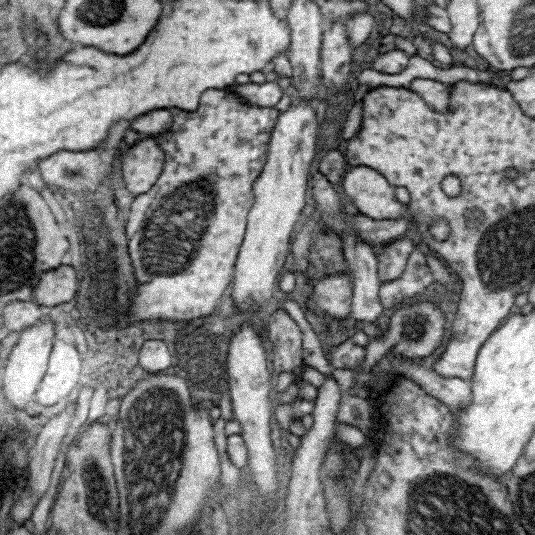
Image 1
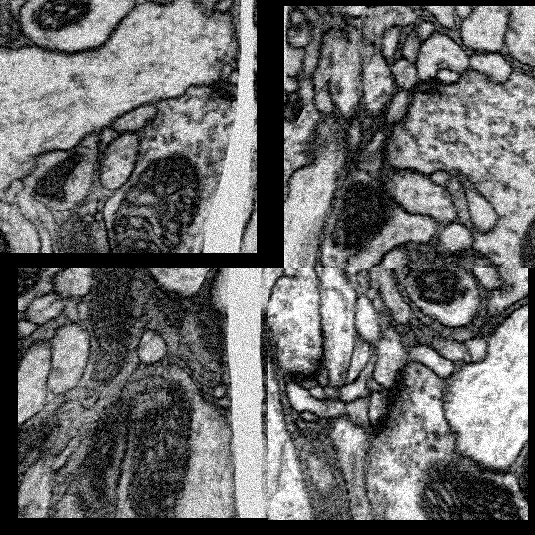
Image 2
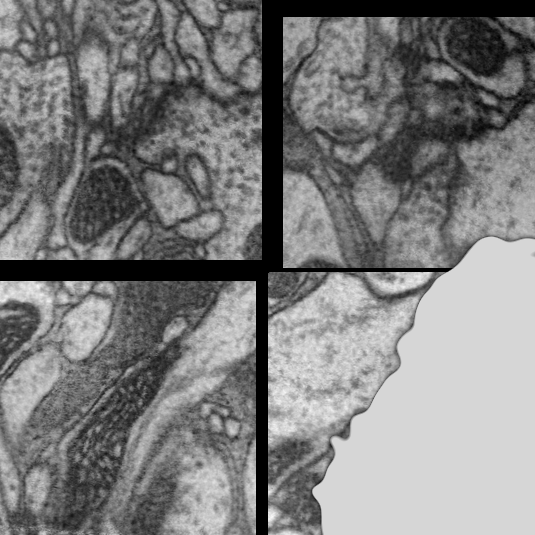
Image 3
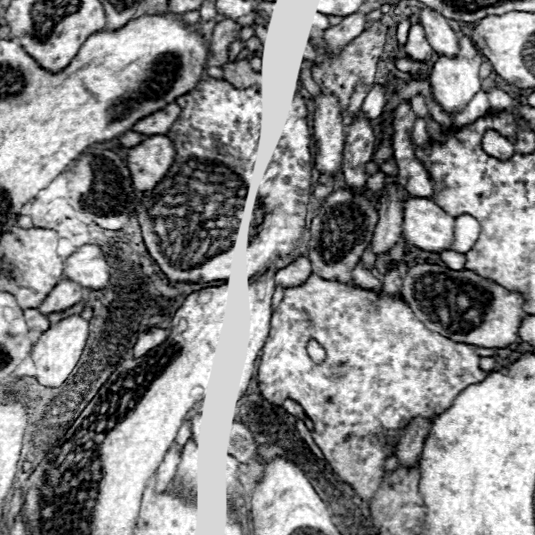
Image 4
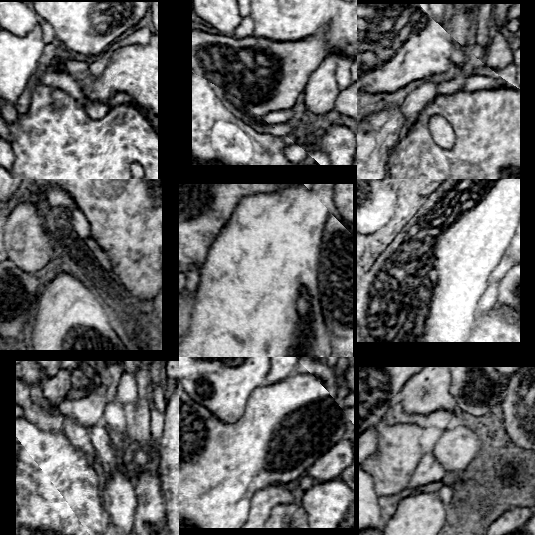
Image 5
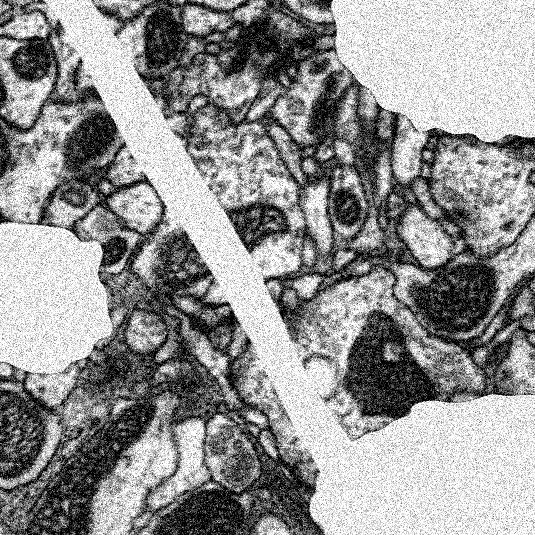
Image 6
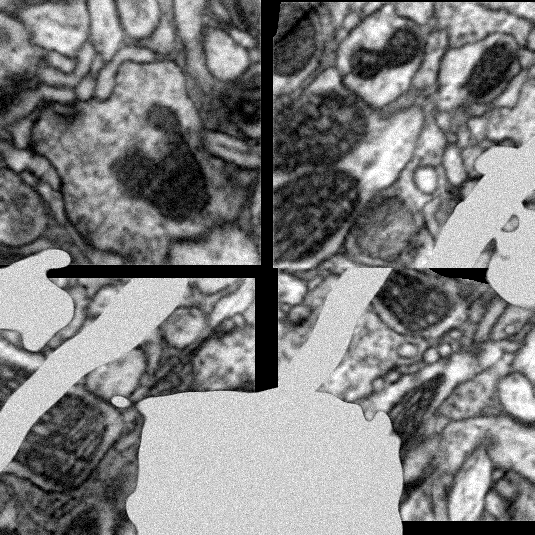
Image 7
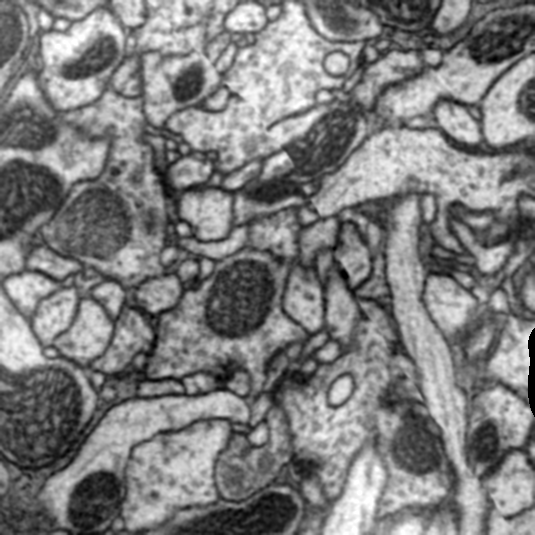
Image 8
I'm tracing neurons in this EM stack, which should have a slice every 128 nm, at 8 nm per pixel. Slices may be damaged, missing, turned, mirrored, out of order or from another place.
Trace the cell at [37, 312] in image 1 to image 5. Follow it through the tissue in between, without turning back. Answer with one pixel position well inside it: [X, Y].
[429, 471]

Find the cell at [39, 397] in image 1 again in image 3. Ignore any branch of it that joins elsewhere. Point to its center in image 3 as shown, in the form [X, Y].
[85, 324]

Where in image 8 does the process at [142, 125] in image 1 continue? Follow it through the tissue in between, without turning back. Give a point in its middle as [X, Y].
[192, 171]

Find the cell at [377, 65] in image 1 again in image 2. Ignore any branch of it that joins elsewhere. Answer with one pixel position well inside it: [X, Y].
[439, 51]

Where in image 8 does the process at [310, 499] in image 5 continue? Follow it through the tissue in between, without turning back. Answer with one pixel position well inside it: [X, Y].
[210, 212]

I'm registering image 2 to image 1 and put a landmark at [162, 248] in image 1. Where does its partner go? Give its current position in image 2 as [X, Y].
[130, 245]

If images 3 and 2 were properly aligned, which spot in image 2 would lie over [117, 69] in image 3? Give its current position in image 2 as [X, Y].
[371, 84]

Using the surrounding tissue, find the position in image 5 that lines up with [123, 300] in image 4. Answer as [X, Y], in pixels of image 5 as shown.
[475, 483]

